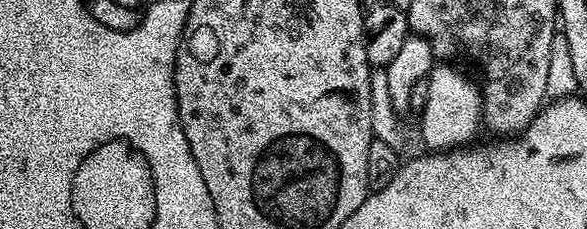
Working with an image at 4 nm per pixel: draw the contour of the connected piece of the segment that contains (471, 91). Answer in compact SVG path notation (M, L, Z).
M453 64L434 65L427 77L423 90L421 110L421 138L425 141L425 150L444 152L464 148L474 141L477 129L482 129L481 91L478 83L464 78Z

